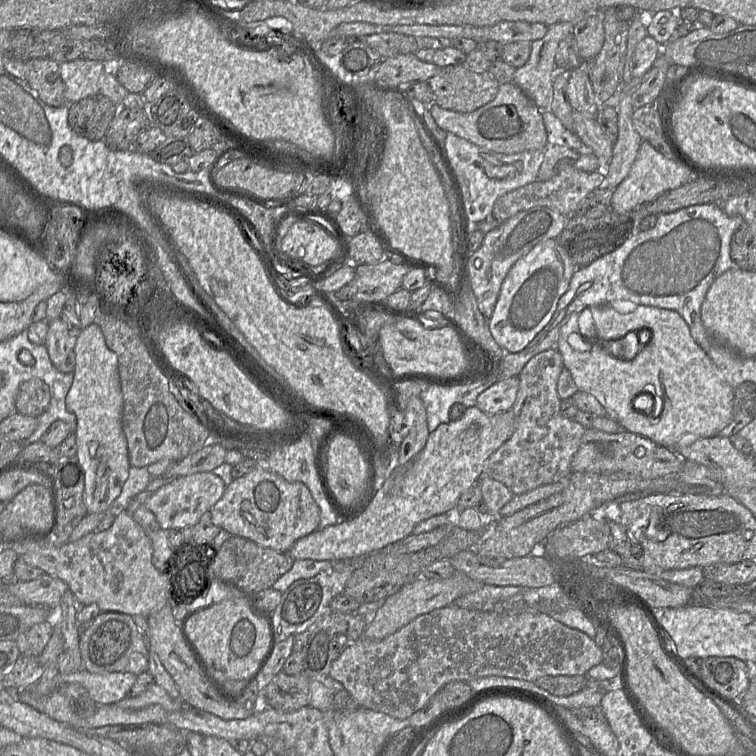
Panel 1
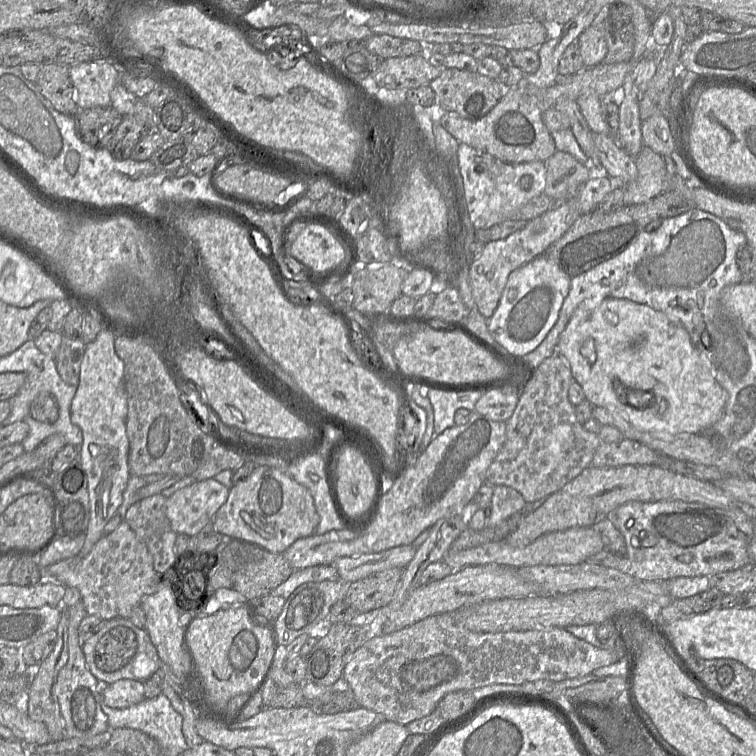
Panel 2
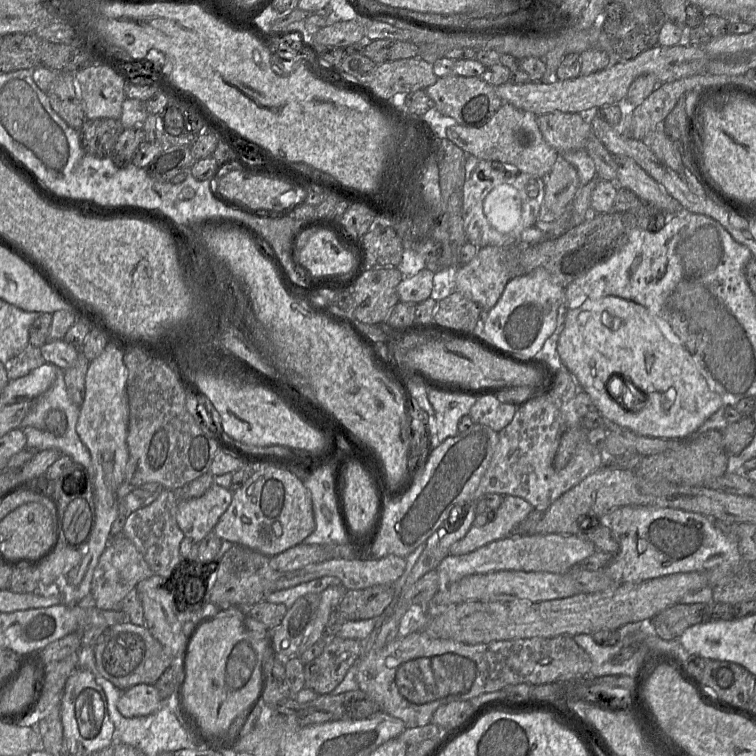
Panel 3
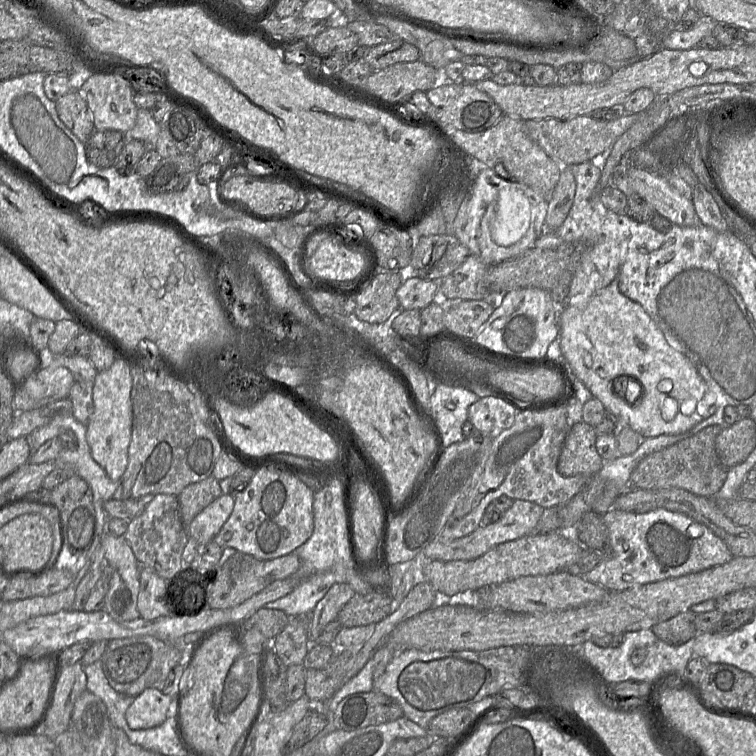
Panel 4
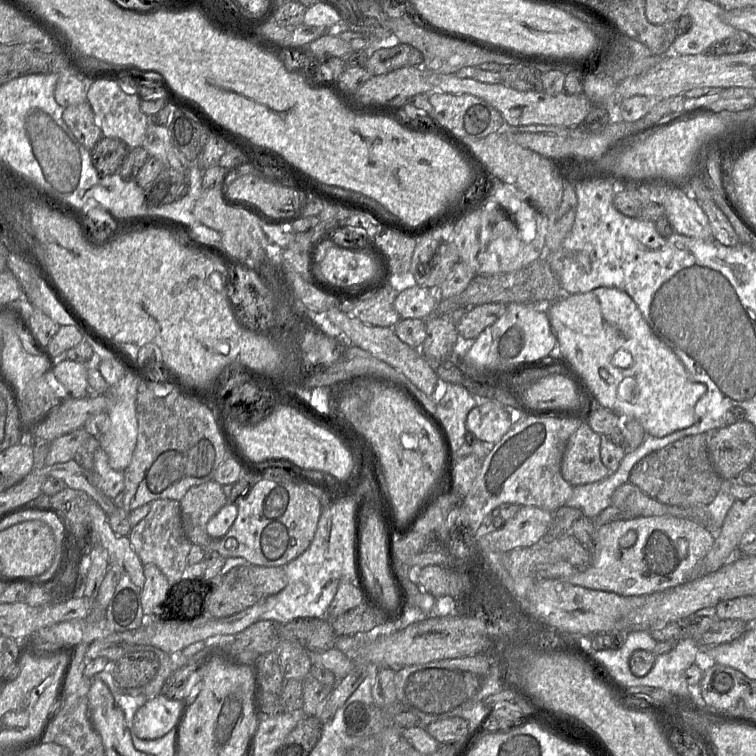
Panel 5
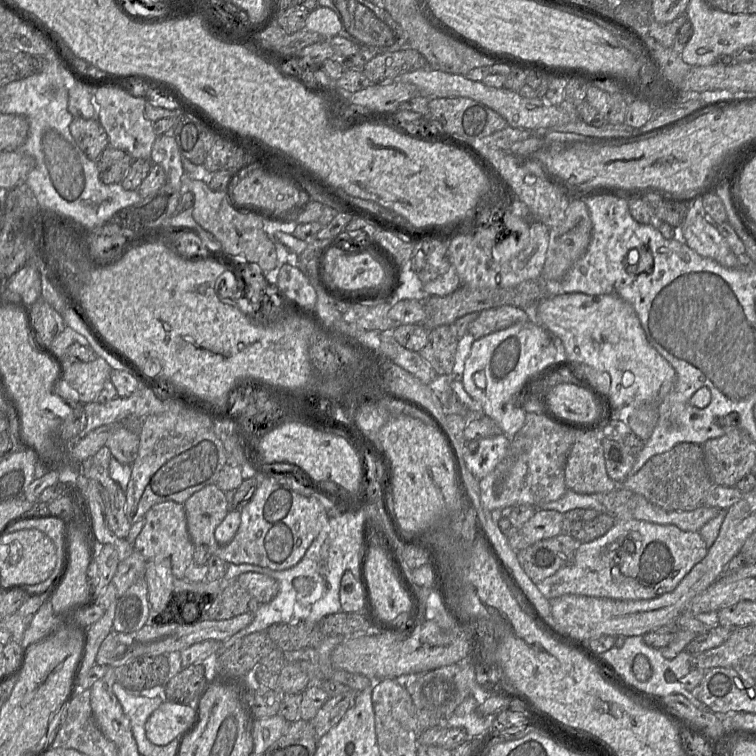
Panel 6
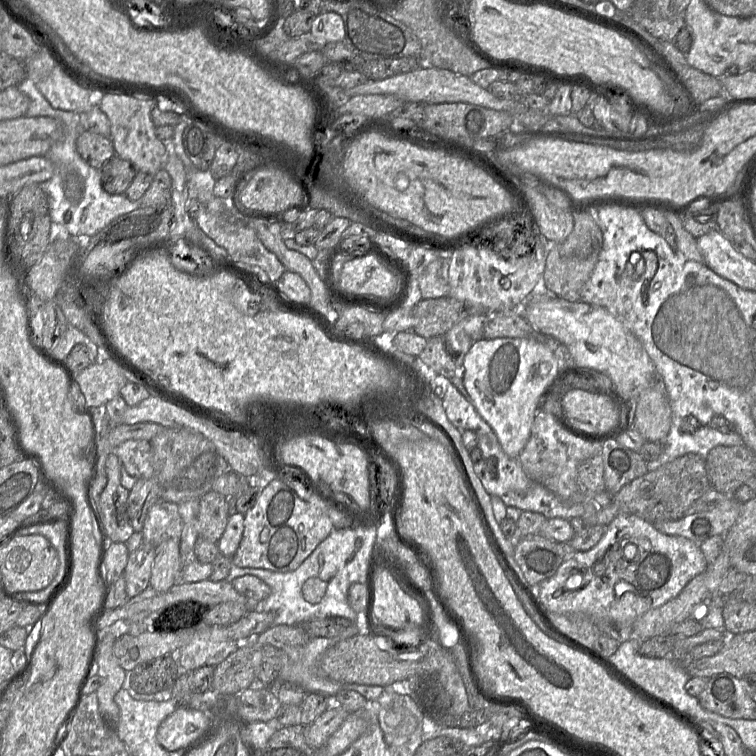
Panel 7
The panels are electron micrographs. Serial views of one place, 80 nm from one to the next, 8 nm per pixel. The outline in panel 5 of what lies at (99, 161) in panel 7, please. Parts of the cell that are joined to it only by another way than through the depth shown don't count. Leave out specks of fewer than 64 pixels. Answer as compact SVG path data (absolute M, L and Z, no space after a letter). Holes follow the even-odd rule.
M87 102L64 108L62 116L72 134L87 150L91 151L103 137L98 121Z

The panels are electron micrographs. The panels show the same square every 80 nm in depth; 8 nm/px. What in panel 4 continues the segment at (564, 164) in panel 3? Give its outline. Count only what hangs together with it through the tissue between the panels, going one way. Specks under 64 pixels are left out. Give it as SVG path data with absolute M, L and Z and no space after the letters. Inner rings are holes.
M562 167L559 180L552 191L547 206L547 230L556 230L566 219L575 196L576 183L568 167Z

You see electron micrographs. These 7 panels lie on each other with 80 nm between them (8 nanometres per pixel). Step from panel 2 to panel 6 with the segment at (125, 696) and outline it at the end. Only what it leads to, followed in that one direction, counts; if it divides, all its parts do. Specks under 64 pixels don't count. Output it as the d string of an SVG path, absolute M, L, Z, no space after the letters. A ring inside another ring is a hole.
M163 701L153 711L145 724L147 739L158 746L165 746L190 732L197 719L195 706Z

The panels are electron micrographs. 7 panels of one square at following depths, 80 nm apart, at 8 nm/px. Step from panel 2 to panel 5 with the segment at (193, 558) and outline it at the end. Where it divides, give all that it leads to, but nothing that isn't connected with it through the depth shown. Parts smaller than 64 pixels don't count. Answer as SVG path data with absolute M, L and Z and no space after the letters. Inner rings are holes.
M220 573L211 579L180 579L170 584L165 605L168 618L174 620L193 620L207 614L208 598L220 584Z

